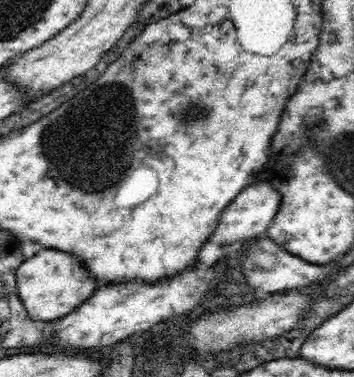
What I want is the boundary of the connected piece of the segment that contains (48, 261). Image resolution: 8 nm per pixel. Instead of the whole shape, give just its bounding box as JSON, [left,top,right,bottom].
[16,249,95,321]

